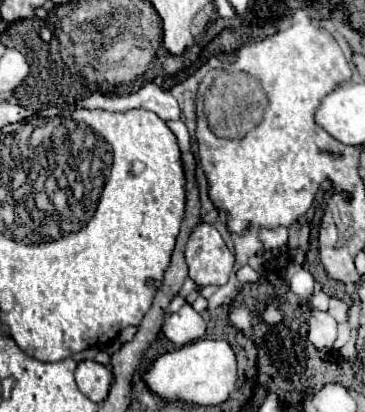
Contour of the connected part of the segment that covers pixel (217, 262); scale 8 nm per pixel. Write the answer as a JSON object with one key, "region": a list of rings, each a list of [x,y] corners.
{"region":[[[199,222],[189,236],[185,248],[189,278],[199,286],[221,286],[229,282],[235,266],[235,256],[225,246],[219,230],[213,224]]]}

